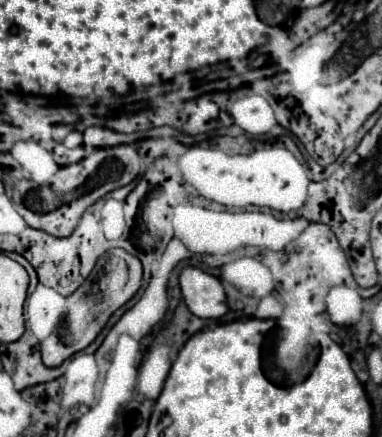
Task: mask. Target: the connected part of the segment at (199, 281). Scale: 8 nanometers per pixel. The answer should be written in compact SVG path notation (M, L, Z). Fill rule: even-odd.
M184 268L180 274L180 288L190 312L198 318L220 318L228 312L226 292L216 276L200 268Z

